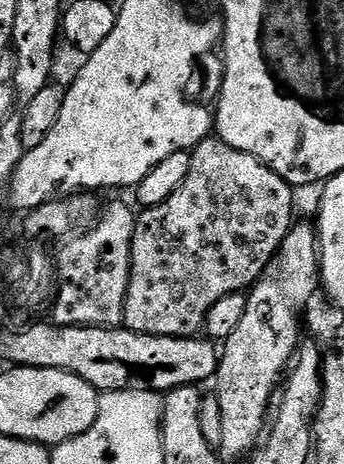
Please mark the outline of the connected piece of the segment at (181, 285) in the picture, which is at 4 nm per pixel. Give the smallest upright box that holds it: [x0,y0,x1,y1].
[123,136,296,338]

